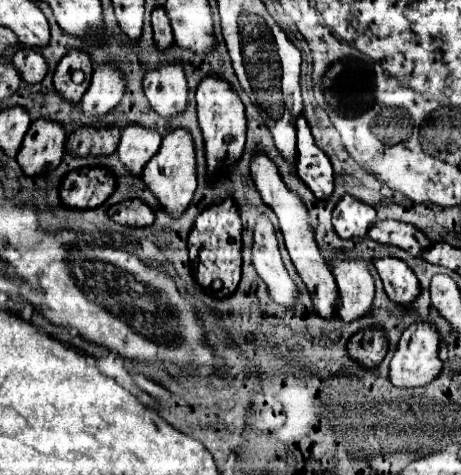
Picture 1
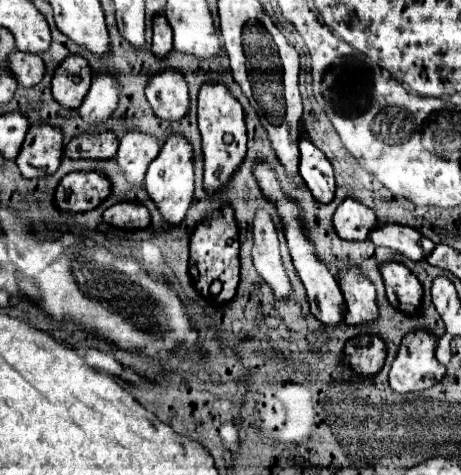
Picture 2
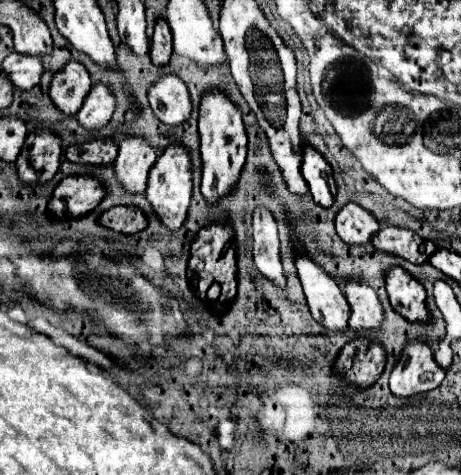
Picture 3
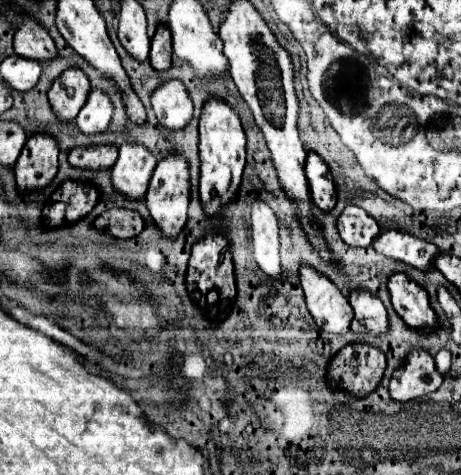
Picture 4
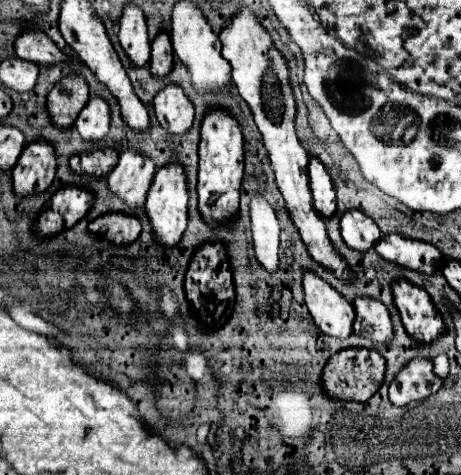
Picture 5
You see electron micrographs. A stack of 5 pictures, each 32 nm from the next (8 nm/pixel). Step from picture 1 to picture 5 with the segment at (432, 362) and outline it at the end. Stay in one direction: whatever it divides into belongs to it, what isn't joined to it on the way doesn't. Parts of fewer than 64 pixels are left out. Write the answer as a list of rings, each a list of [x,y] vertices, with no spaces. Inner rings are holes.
[[[412,358],[390,384],[390,402],[404,406],[414,400],[422,400],[434,394],[442,386],[442,380],[434,374],[430,358]]]

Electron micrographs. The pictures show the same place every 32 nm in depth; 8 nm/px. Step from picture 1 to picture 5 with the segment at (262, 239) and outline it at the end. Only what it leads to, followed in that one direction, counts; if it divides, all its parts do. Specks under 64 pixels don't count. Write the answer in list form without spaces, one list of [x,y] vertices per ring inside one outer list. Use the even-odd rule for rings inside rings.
[[[262,196],[252,198],[250,214],[252,214],[254,256],[264,270],[274,274],[278,272],[278,246],[280,246],[278,218],[272,206]]]

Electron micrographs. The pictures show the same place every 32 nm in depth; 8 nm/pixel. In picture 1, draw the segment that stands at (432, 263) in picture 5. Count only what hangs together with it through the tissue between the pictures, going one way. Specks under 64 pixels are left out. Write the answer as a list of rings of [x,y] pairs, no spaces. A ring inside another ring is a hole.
[[[380,220],[372,224],[368,236],[380,244],[398,246],[410,256],[420,256],[420,252],[424,252],[424,248],[432,244],[414,224],[400,220]]]

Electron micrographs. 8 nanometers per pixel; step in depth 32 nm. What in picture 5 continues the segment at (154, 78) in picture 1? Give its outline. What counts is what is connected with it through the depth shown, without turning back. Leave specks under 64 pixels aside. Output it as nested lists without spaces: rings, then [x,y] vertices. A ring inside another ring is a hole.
[[[166,84],[152,100],[156,118],[162,128],[168,132],[180,134],[192,126],[194,120],[194,106],[184,94],[180,84]]]

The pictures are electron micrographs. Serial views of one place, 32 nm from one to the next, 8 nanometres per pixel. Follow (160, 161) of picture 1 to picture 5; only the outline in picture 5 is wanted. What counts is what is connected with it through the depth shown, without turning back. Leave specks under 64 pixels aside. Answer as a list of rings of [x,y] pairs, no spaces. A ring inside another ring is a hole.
[[[168,164],[168,168],[156,170],[152,178],[152,188],[146,198],[146,212],[156,238],[166,246],[174,246],[186,230],[188,212],[188,182],[184,176],[184,168],[180,168],[180,164]]]

